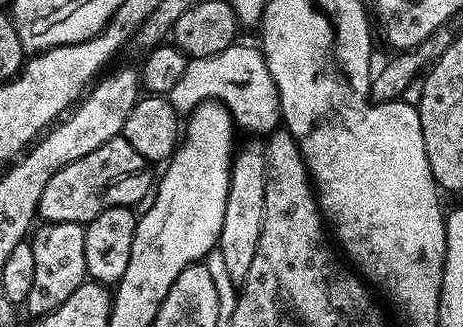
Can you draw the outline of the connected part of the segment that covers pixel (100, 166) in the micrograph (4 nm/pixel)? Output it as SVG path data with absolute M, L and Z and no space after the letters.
M117 140L112 144L104 145L100 153L92 154L92 158L88 158L87 162L80 162L80 166L76 166L76 169L71 170L71 173L54 185L50 199L50 214L52 210L51 217L57 222L63 222L66 226L83 228L98 216L102 216L102 212L111 210L128 212L131 211L131 206L138 205L140 201L141 205L145 201L149 185L150 174L145 163L130 156L130 152L126 152L126 148Z

